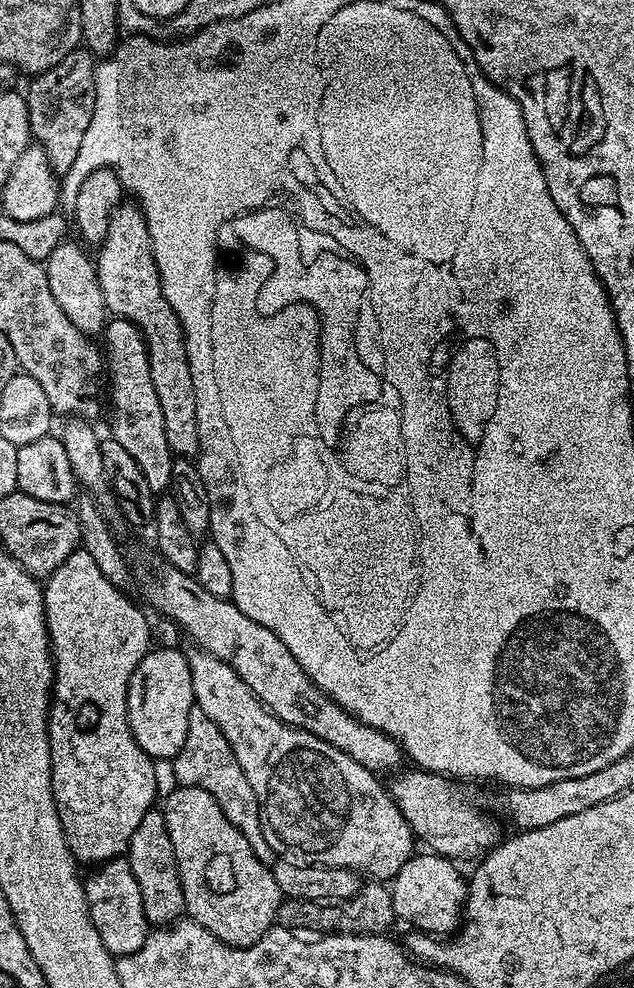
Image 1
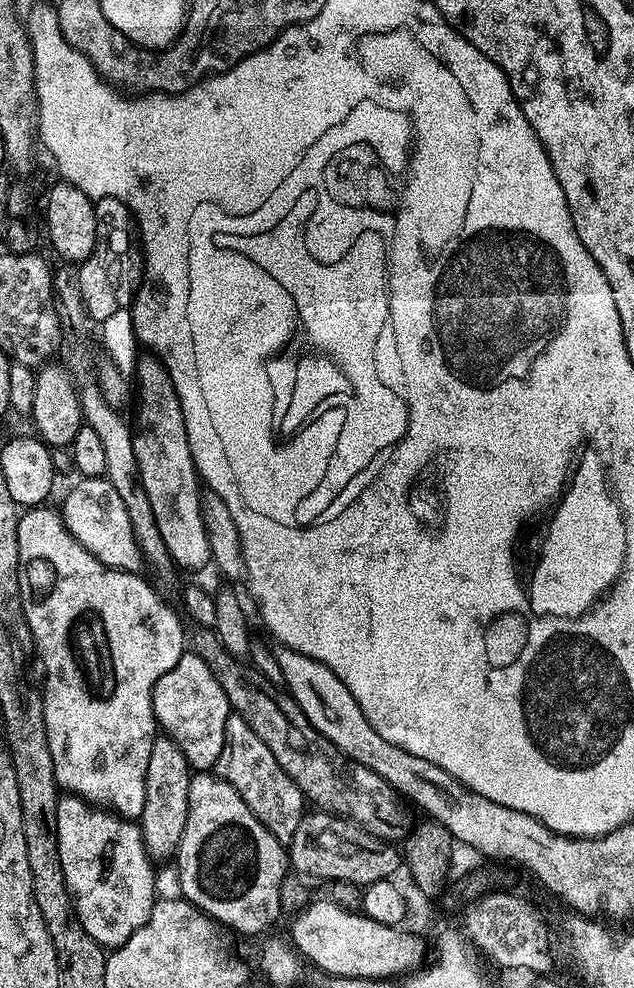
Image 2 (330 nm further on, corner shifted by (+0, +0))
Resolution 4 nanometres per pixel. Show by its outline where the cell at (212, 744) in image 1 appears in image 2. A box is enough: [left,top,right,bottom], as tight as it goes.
[214,714,306,846]

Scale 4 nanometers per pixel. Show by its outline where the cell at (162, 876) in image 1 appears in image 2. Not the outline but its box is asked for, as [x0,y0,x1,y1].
[138,735,194,862]

